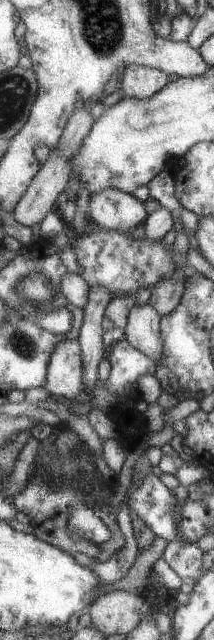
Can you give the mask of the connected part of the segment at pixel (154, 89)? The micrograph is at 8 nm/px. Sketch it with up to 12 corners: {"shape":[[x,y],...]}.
{"shape":[[156,66],[126,68],[122,88],[132,98],[164,90],[169,72]]}

